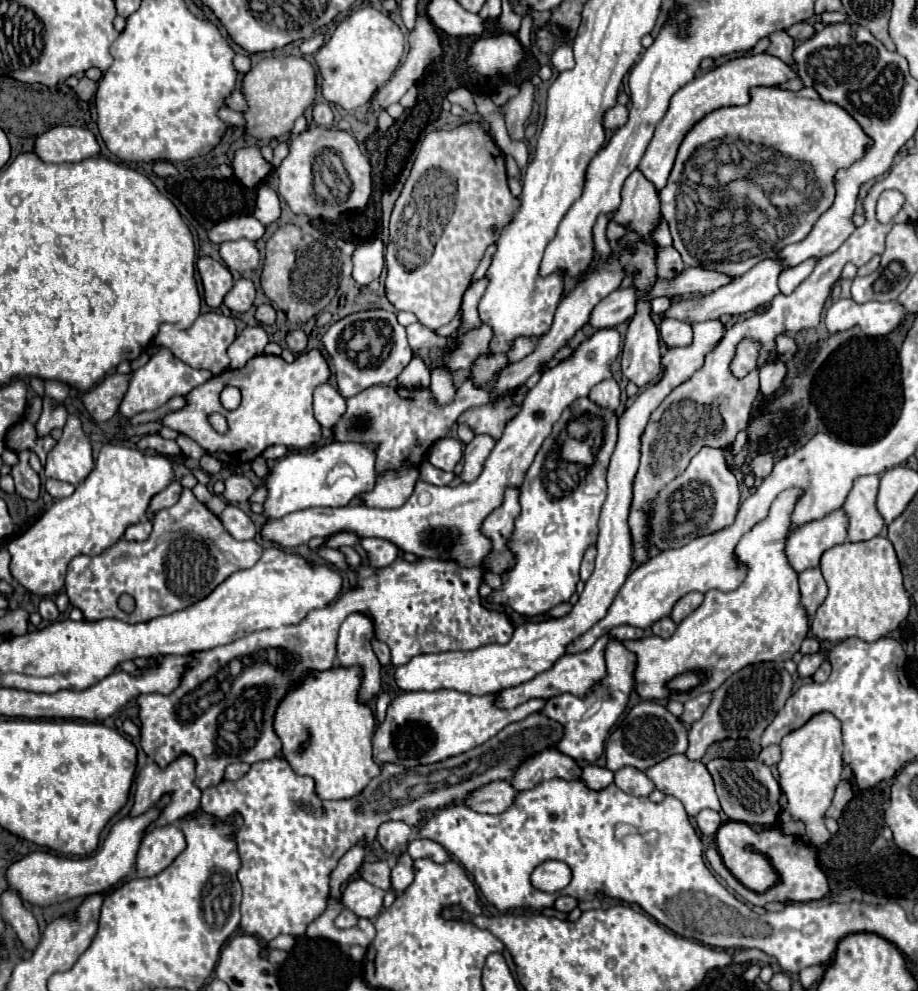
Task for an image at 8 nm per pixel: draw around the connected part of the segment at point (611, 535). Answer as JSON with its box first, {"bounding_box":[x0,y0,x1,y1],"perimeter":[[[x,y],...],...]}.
{"bounding_box":[395,320,725,694],"perimeter":[[[707,320],[693,326],[693,342],[687,348],[667,348],[667,352],[661,358],[663,374],[659,382],[647,386],[639,392],[639,396],[625,408],[625,412],[619,416],[619,440],[615,446],[615,452],[611,456],[609,472],[607,472],[607,484],[609,494],[601,510],[599,518],[599,538],[597,538],[597,560],[595,570],[591,578],[585,582],[585,590],[581,592],[579,602],[573,606],[573,610],[563,618],[551,618],[541,622],[525,622],[515,628],[513,638],[507,644],[487,644],[477,650],[467,652],[441,652],[441,654],[419,654],[411,658],[407,664],[395,668],[395,682],[399,690],[413,692],[413,690],[435,691],[439,688],[453,688],[460,692],[471,694],[489,694],[499,692],[503,688],[519,686],[523,682],[533,680],[537,674],[549,670],[563,654],[569,642],[585,634],[605,612],[609,610],[609,604],[613,602],[613,596],[617,596],[617,588],[625,582],[625,576],[629,576],[633,566],[633,538],[629,530],[629,508],[633,498],[633,480],[639,468],[641,458],[641,436],[649,422],[651,412],[663,402],[663,398],[679,384],[689,380],[705,362],[705,356],[713,352],[713,348],[721,342],[721,336],[725,336],[725,324],[719,320]]]}

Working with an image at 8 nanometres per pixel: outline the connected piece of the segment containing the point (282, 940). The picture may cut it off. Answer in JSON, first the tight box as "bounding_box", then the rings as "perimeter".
{"bounding_box":[271,934,295,950],"perimeter":[[[281,934],[281,936],[275,936],[271,940],[271,948],[279,948],[279,950],[291,950],[295,944],[295,938],[293,936],[287,936],[287,934]]]}

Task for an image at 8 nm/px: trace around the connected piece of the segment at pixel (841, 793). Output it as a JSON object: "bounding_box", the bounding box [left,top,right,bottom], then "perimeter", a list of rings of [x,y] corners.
{"bounding_box":[827,782,853,818],"perimeter":[[[841,782],[841,784],[837,786],[837,792],[835,792],[835,798],[833,798],[833,804],[831,804],[831,808],[827,810],[827,816],[831,816],[831,818],[839,818],[841,812],[843,812],[843,808],[845,808],[847,802],[851,800],[851,796],[853,796],[851,784],[849,784],[849,782]]]}

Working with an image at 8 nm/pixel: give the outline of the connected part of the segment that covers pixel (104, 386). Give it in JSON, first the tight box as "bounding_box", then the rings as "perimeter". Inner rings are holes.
{"bounding_box":[81,372,131,422],"perimeter":[[[131,372],[129,374],[109,374],[95,388],[81,394],[81,400],[87,412],[93,416],[93,420],[105,422],[115,416],[129,388],[129,380],[131,380]]]}

